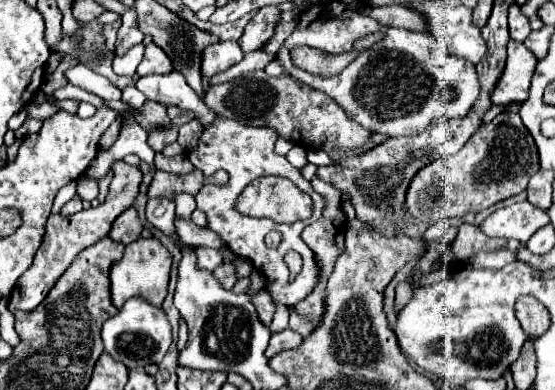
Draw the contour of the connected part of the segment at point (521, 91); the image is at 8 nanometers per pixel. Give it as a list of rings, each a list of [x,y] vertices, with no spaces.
[[[509,40],[507,66],[505,66],[505,72],[503,72],[499,84],[495,86],[495,90],[491,94],[493,104],[525,102],[537,62],[539,60],[525,44]]]

